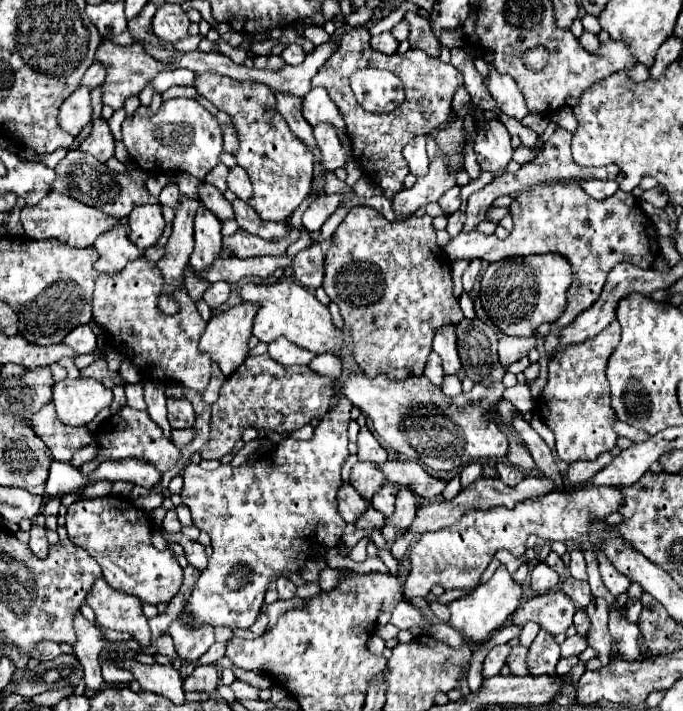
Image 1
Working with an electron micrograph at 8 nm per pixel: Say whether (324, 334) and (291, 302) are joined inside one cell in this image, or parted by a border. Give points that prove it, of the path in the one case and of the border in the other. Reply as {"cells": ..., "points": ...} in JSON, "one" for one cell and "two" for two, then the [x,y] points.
{"cells":"one","points":[[309,316]]}

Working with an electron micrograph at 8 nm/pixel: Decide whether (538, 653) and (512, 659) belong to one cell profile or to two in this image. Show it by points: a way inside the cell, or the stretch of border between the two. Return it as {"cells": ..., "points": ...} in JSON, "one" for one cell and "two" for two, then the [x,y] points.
{"cells":"two","points":[[528,649],[526,659],[528,675]]}

